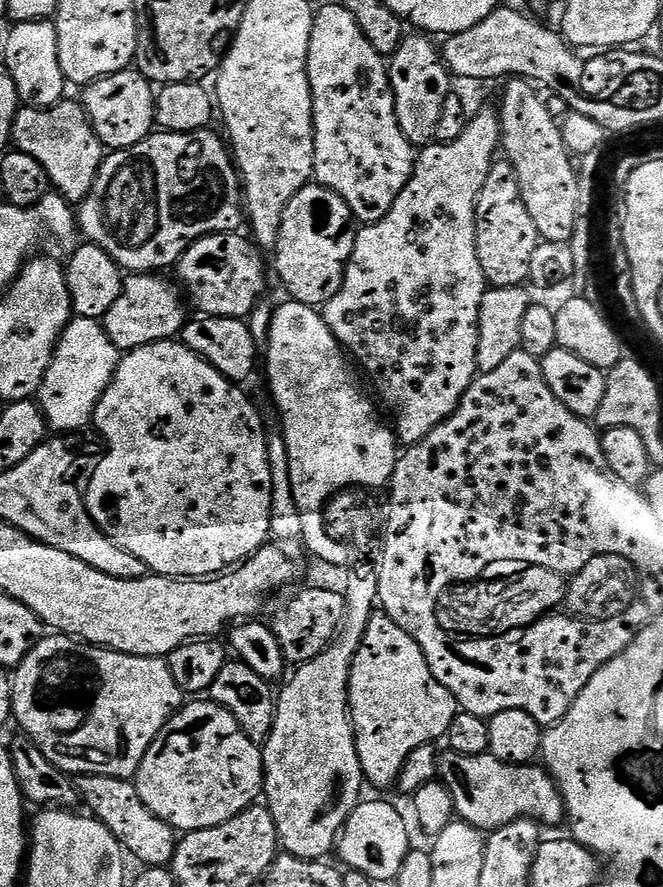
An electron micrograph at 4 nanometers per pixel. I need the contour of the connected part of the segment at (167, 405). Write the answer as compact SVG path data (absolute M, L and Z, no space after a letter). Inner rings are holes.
M179 339L159 340L133 352L125 352L120 357L114 378L102 394L96 407L94 428L104 435L108 443L108 453L96 464L88 488L84 492L84 502L94 522L122 550L134 554L148 568L149 573L177 578L212 578L253 556L259 548L269 543L272 530L272 483L270 482L270 462L268 461L268 433L266 423L260 417L252 400L243 392L243 387L228 380L210 362L198 358Z

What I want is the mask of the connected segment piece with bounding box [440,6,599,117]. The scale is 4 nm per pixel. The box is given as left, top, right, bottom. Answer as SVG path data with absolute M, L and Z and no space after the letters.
M507 6L496 8L482 22L447 37L440 49L444 64L454 78L491 82L494 78L515 76L541 85L544 83L562 95L573 111L590 117L599 113L599 103L581 99L578 90L585 59L579 57L581 55L557 29L554 31L518 10Z

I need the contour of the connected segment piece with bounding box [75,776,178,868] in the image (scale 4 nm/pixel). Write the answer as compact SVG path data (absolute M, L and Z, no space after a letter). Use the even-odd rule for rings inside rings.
M82 776L75 781L82 804L95 819L104 823L106 830L114 834L121 849L129 857L141 860L148 868L168 868L176 853L177 829L162 822L140 799L132 780L119 780L113 776Z

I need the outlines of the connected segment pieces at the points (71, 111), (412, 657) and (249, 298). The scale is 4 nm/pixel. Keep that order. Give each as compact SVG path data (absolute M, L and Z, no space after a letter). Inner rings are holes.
M71 98L43 110L21 107L14 118L12 144L15 151L30 154L42 162L49 185L73 206L79 206L90 194L106 155L104 145L84 112L83 103Z
M373 614L368 623L366 634L360 643L360 649L357 650L356 656L352 660L352 669L350 670L350 678L348 679L348 714L352 718L352 732L356 736L356 753L358 754L360 768L364 771L365 781L369 785L373 784L376 788L388 788L391 784L393 787L399 781L400 772L404 769L405 762L408 761L410 754L414 750L418 750L424 744L437 742L436 740L443 741L447 737L450 730L450 722L454 722L457 711L458 705L456 699L432 677L432 671L422 654L422 650L418 646L418 642L414 642L414 638L410 638L410 634L406 634L406 630L398 627L388 616Z
M239 231L216 232L195 240L180 256L179 283L187 299L206 316L229 316L235 320L251 316L264 292L264 260L261 249Z

